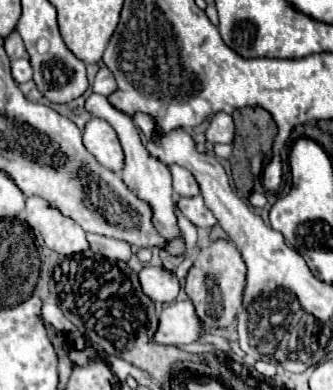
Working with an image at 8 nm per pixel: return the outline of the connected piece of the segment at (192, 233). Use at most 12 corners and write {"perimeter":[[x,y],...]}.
{"perimeter":[[174,199],[178,226],[185,239],[185,258],[192,260],[196,227],[180,212]]}

